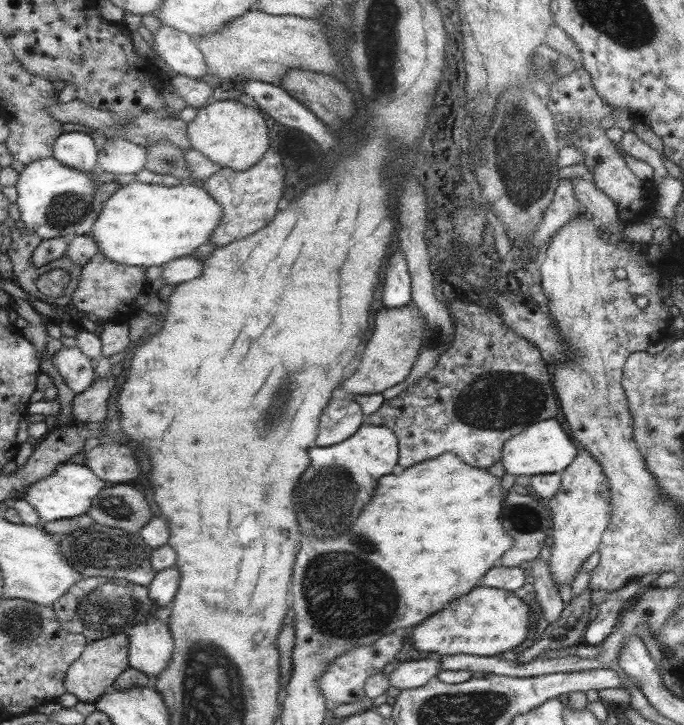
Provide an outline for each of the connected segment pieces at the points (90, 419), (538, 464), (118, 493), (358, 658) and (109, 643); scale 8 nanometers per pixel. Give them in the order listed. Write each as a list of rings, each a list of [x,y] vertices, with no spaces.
[[[112,376],[97,377],[71,403],[71,418],[76,423],[99,424],[107,412],[107,399],[115,386]]]
[[[555,419],[540,420],[531,424],[523,432],[505,441],[501,447],[503,470],[511,476],[535,476],[539,474],[549,475],[560,473],[575,459],[575,446],[571,446],[569,436],[563,432],[563,428],[555,422]]]
[[[127,484],[103,487],[84,514],[93,522],[137,533],[151,519],[143,494]]]
[[[388,634],[379,640],[353,650],[347,650],[343,654],[339,654],[333,662],[327,664],[325,672],[317,678],[317,687],[321,691],[321,695],[325,700],[329,701],[330,707],[336,707],[339,704],[352,704],[361,699],[363,696],[363,680],[371,674],[379,673],[383,670],[385,664],[389,664],[393,660],[393,656],[397,654],[397,650],[401,648],[401,637],[395,634]]]
[[[119,633],[96,641],[88,641],[80,658],[74,660],[65,675],[64,686],[79,702],[93,704],[99,695],[111,687],[116,678],[128,667],[128,635]]]

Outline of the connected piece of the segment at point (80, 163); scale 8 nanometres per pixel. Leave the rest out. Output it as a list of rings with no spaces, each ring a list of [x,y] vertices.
[[[81,131],[60,134],[53,143],[52,157],[69,168],[77,168],[79,172],[97,169],[95,142]]]

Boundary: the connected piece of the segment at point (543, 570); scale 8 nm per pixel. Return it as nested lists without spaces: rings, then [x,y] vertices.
[[[535,557],[529,564],[526,573],[532,577],[532,587],[535,592],[535,602],[539,611],[548,623],[555,622],[563,610],[564,602],[559,598],[547,565],[540,557]]]

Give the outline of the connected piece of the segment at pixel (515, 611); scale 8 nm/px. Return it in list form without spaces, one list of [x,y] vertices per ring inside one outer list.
[[[475,586],[467,596],[459,596],[453,604],[447,604],[441,612],[435,612],[417,624],[411,632],[411,640],[417,652],[435,652],[433,657],[454,654],[495,656],[521,644],[529,632],[529,622],[529,608],[512,592]]]

